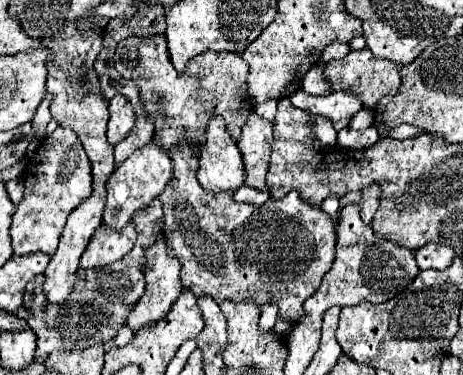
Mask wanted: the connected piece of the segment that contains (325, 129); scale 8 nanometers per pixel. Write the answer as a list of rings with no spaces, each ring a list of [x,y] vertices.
[[[314,116],[314,130],[316,130],[316,136],[320,138],[320,142],[324,142],[326,146],[336,144],[336,130],[332,128],[332,124],[326,118],[316,118]]]

